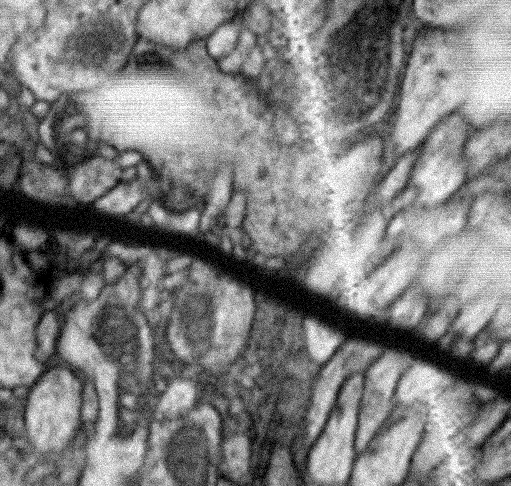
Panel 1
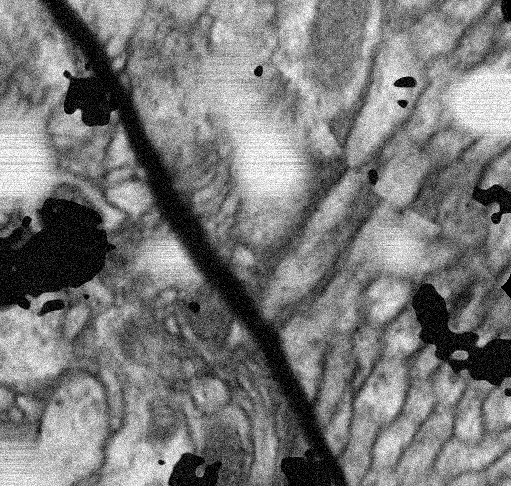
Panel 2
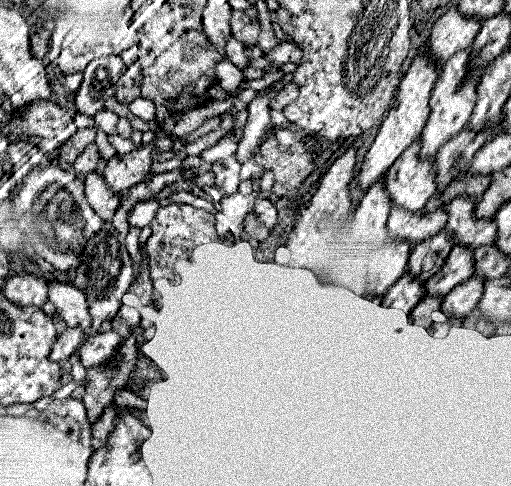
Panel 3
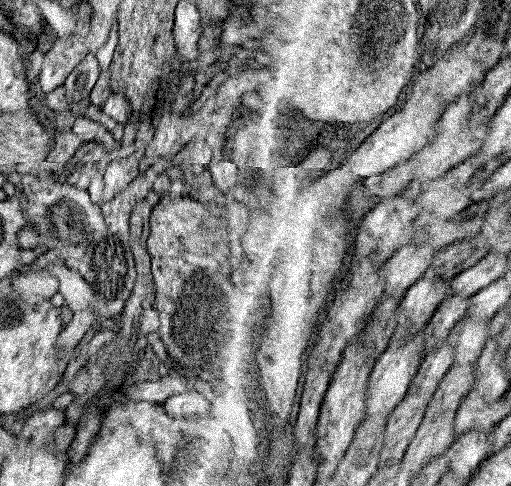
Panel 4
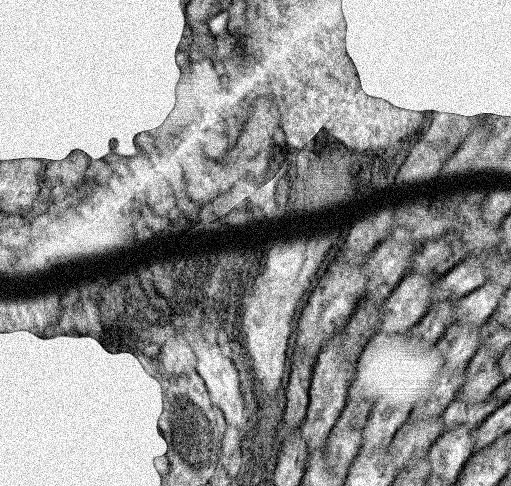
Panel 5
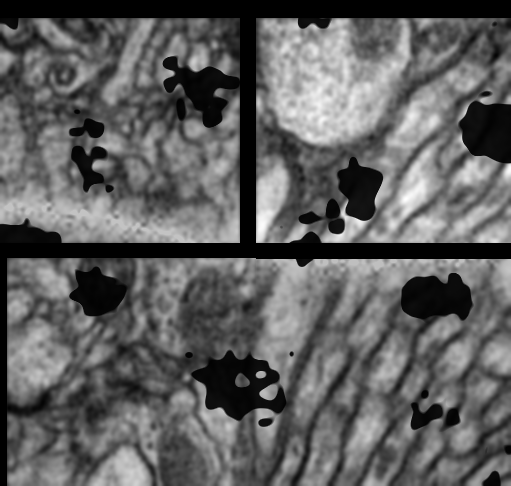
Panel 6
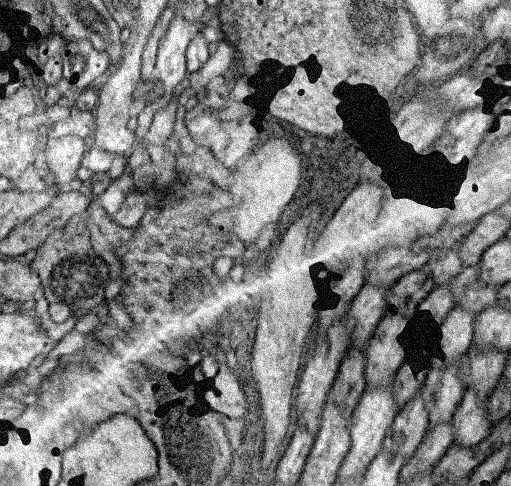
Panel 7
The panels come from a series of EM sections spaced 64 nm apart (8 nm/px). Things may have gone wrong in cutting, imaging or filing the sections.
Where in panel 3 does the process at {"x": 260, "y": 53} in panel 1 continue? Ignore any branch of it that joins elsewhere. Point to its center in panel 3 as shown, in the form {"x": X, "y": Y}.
{"x": 244, "y": 31}

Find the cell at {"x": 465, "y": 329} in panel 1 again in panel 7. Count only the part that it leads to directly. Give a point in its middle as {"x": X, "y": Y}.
{"x": 457, "y": 335}

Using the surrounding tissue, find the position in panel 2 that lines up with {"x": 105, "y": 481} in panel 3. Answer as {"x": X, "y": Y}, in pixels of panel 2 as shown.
{"x": 127, "y": 461}

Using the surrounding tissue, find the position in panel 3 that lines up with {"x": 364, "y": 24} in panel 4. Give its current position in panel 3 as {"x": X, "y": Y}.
{"x": 359, "y": 41}

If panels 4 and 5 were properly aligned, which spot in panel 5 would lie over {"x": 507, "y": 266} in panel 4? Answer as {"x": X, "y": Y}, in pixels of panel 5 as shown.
{"x": 499, "y": 262}

